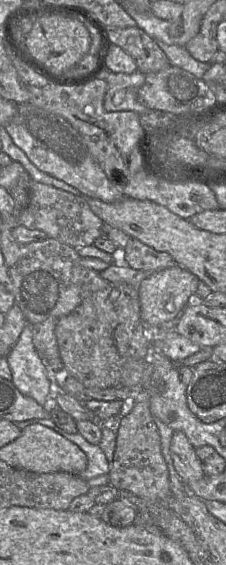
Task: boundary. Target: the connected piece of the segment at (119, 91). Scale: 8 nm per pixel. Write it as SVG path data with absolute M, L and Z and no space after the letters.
M105 70L98 78L107 83L103 106L108 112L134 111L138 114L148 108L138 100L138 90L145 82L145 75L136 70L131 74L113 73Z

